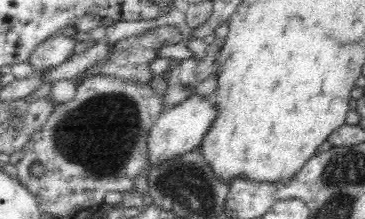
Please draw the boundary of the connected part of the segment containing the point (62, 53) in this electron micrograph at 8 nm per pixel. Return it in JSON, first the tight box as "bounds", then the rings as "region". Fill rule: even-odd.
{"bounds":[27,32,76,71],"region":[[[72,32],[53,35],[35,49],[27,62],[34,71],[51,69],[74,54],[76,42]]]}

